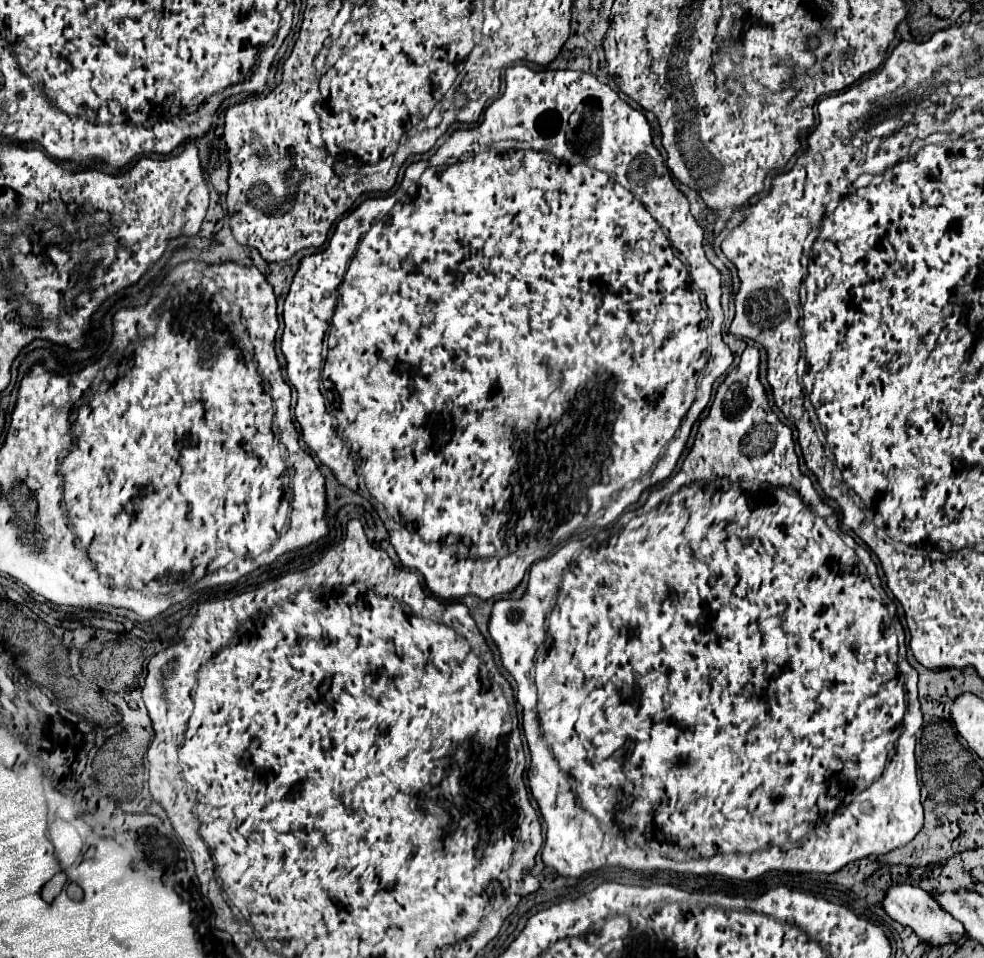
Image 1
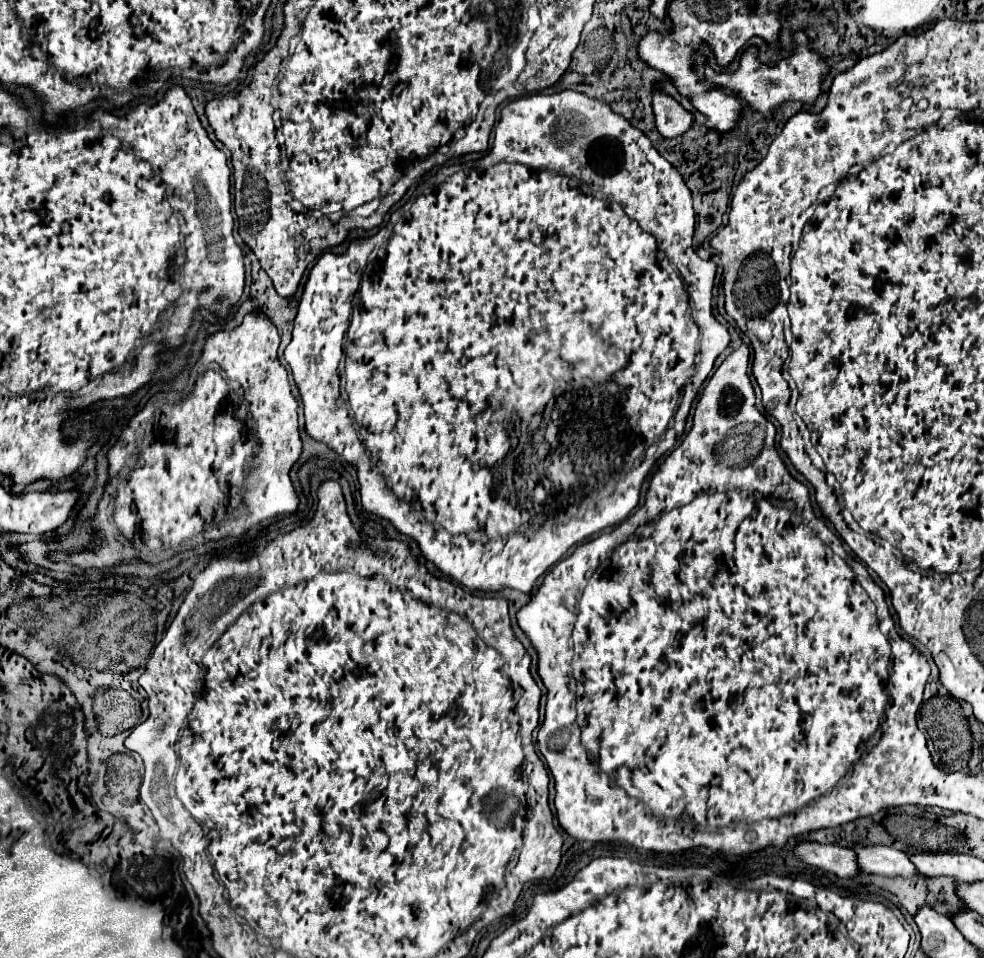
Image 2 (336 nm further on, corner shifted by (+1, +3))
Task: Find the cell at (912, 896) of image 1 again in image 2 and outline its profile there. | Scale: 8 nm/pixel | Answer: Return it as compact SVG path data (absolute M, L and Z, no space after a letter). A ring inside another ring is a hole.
M797 842L793 854L801 862L833 872L839 878L851 878L859 872L855 862L855 852L851 852L851 848L843 848L837 844L823 846L819 842Z

